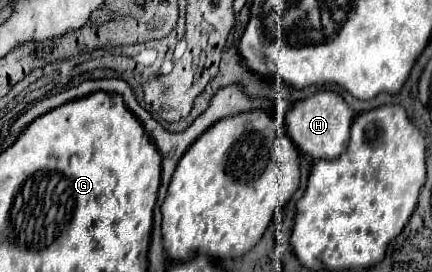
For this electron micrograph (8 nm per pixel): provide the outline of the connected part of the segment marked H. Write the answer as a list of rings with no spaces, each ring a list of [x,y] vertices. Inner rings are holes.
[[[321,90],[293,106],[293,110],[287,114],[287,134],[303,154],[315,160],[319,158],[331,160],[343,154],[343,150],[347,150],[351,122],[353,110],[345,104],[345,100],[333,90]]]

